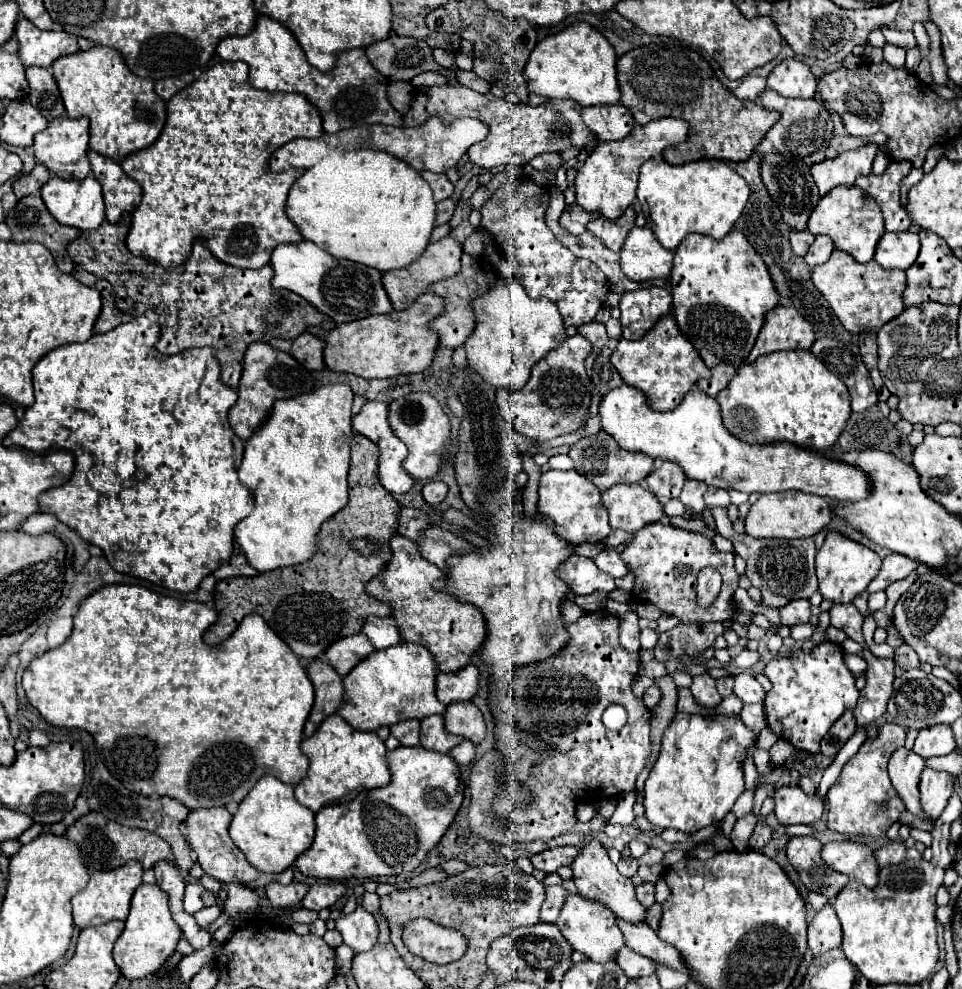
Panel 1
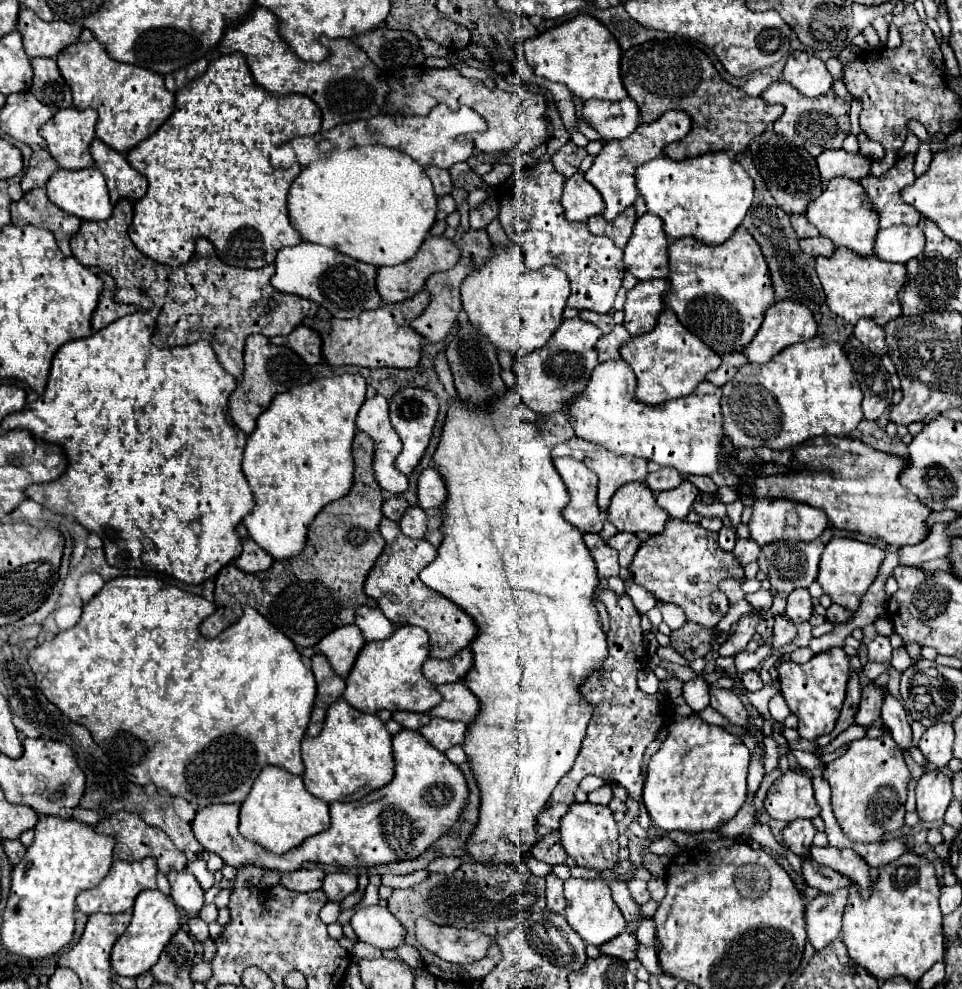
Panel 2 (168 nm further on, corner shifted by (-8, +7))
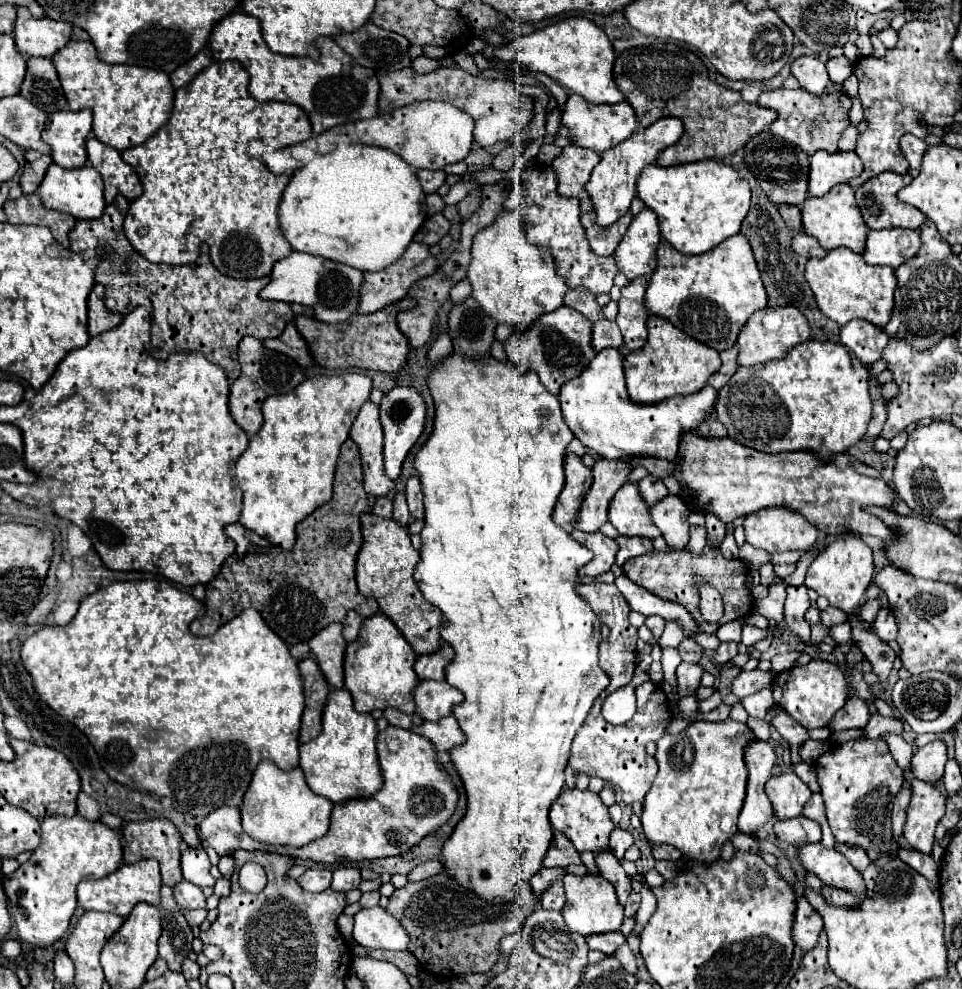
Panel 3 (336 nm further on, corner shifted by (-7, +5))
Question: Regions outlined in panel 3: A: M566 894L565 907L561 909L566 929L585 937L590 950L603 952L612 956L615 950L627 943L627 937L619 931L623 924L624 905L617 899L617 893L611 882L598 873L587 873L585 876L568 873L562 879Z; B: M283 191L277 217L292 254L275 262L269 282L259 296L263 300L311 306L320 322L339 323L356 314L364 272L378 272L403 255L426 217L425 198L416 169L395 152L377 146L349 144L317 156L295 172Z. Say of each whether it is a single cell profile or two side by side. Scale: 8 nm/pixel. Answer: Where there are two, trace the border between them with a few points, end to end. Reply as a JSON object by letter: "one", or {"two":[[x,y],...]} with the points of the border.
{"A":{"two":[[618,931],[594,933],[585,937]]},"B":{"two":[[294,251],[305,251],[341,263],[347,263],[363,272]]}}

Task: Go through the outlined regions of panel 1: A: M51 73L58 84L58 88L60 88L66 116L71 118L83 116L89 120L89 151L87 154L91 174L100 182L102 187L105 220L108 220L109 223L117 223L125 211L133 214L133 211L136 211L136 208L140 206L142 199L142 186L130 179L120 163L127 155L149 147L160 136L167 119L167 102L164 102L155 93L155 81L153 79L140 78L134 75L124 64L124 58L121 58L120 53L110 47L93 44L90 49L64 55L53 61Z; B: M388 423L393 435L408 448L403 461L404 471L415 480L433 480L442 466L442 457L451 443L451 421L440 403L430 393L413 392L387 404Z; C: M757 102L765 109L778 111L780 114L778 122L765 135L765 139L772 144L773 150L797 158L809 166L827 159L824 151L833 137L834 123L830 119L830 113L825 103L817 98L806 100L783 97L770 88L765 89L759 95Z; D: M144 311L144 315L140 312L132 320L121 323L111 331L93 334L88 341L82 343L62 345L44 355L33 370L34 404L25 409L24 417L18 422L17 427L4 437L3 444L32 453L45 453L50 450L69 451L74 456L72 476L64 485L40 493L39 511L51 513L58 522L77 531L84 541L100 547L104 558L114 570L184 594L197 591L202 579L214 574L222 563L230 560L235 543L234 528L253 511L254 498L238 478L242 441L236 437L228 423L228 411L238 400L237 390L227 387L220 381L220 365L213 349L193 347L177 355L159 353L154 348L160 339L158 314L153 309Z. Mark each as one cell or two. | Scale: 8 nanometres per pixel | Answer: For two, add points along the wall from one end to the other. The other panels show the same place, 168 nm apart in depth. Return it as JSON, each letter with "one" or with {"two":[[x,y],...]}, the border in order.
{"A":{"two":[[89,150],[95,150],[119,164]]},"B":"one","C":"one","D":"one"}

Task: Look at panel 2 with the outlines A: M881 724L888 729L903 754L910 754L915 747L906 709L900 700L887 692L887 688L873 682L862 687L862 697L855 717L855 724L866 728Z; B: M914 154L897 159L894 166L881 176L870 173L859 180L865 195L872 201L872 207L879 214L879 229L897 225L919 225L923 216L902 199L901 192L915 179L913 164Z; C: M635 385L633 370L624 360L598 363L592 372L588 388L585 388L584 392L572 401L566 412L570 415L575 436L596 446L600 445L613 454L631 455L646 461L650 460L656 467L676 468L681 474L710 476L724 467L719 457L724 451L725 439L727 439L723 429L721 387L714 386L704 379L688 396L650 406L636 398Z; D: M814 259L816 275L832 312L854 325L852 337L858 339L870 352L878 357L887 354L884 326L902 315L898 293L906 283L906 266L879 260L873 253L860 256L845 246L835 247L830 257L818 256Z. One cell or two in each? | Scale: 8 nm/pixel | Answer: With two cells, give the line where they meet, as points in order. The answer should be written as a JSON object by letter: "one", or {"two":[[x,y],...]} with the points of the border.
{"A":{"two":[[887,692],[884,695],[880,708],[881,721]]},"B":"one","C":"one","D":{"two":[[855,325],[862,317],[868,316],[883,327]]}}

